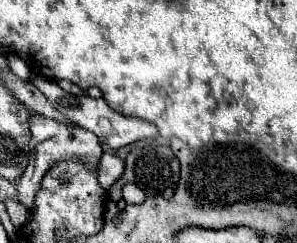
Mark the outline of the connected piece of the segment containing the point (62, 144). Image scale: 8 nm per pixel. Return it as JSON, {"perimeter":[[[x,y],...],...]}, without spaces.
{"perimeter":[[[33,115],[31,119],[31,139],[45,139],[45,141],[39,141],[31,147],[31,155],[29,155],[29,165],[25,169],[25,173],[21,175],[21,179],[17,181],[17,201],[21,205],[25,205],[27,209],[33,207],[33,199],[35,199],[35,193],[41,185],[41,179],[43,175],[49,171],[49,167],[53,167],[59,159],[81,159],[85,161],[87,165],[91,167],[97,167],[99,165],[99,159],[101,159],[101,145],[99,145],[99,139],[81,129],[81,127],[75,127],[75,125],[65,125],[65,123],[57,123],[53,119],[47,119],[43,115]]]}

